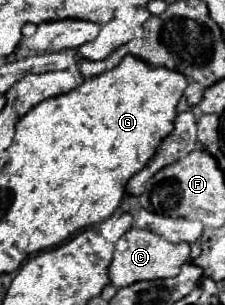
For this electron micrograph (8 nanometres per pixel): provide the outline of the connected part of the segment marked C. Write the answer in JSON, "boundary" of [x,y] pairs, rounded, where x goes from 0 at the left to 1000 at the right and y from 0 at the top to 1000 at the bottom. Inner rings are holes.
{"boundary":[[[627,744],[573,751],[520,797],[502,849],[476,875],[484,921],[511,941],[573,934],[618,915],[724,915],[724,908],[778,908],[813,862],[840,856],[840,797],[751,797],[716,770],[689,770],[689,757],[653,757]]]}

